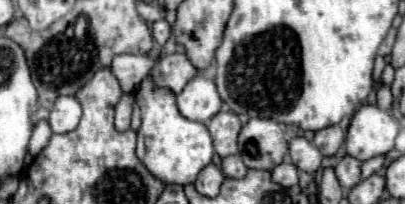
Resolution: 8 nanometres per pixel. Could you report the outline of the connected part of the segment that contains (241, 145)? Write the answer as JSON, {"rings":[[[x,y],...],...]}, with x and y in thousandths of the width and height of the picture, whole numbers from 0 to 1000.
{"rings":[[[617,578],[588,667],[588,755],[622,833],[672,833],[706,765],[706,667],[677,588]]]}

